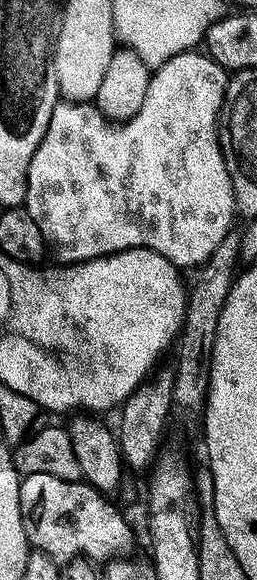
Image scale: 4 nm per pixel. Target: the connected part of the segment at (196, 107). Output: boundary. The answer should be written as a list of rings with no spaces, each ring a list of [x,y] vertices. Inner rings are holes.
[[[199,49],[182,51],[169,61],[154,68],[151,80],[145,93],[145,101],[141,101],[141,109],[135,116],[118,125],[109,125],[109,120],[90,102],[72,103],[61,101],[53,109],[53,117],[49,121],[49,129],[45,129],[45,137],[41,145],[37,145],[37,153],[29,163],[27,174],[27,202],[25,210],[32,221],[39,224],[40,231],[46,239],[46,246],[60,255],[64,264],[84,263],[86,259],[99,259],[102,255],[112,255],[118,251],[128,251],[134,247],[153,249],[168,259],[174,267],[198,268],[207,262],[207,258],[221,245],[223,238],[233,230],[234,219],[237,219],[233,185],[229,177],[229,169],[225,165],[225,157],[219,144],[219,112],[223,110],[223,98],[227,92],[228,72],[216,59]]]

